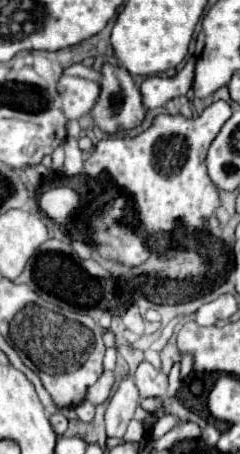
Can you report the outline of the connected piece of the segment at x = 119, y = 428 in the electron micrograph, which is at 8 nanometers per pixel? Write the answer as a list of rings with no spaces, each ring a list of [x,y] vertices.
[[[127,376],[127,378],[123,378],[121,386],[111,396],[109,406],[107,406],[107,414],[105,414],[107,437],[124,437],[127,424],[133,420],[137,404],[139,404],[139,392],[137,392],[133,380]]]

